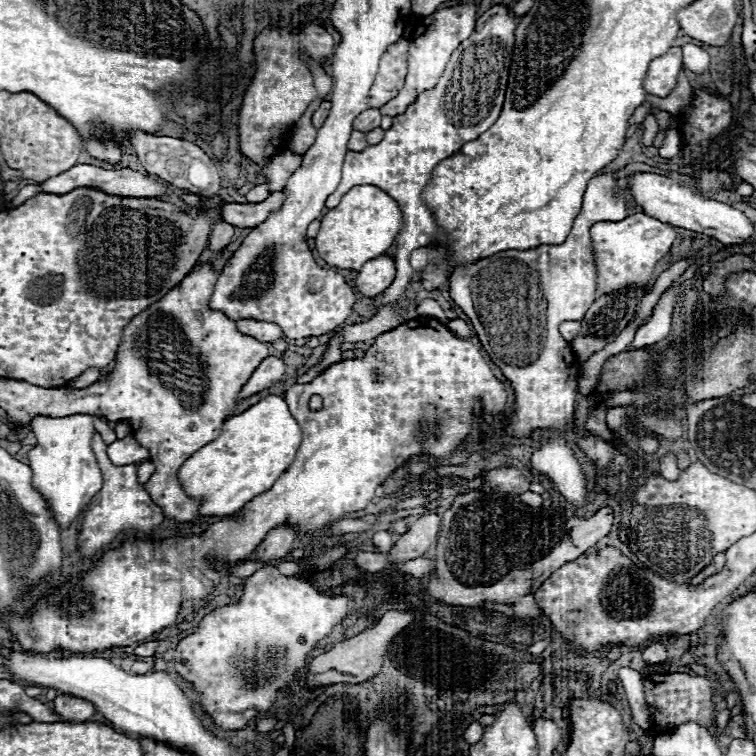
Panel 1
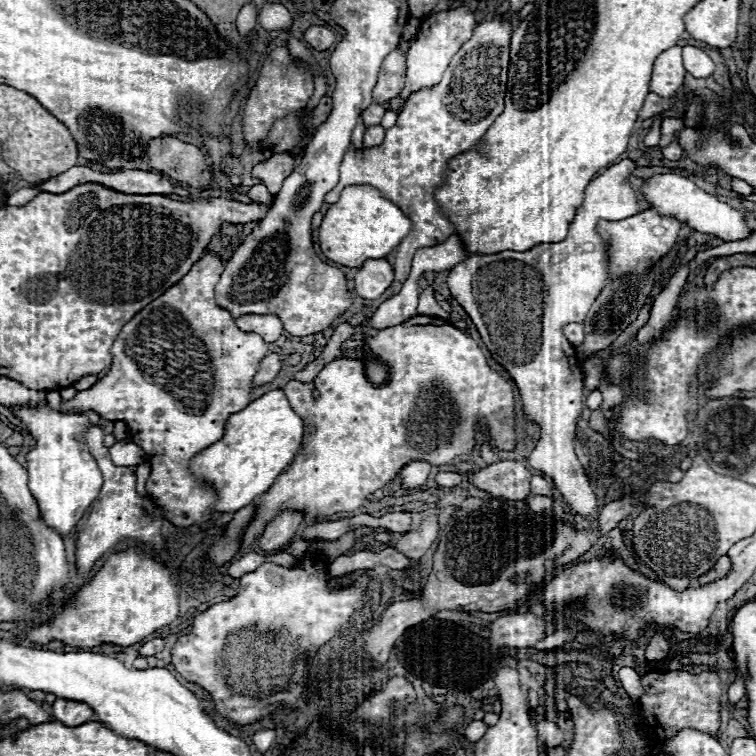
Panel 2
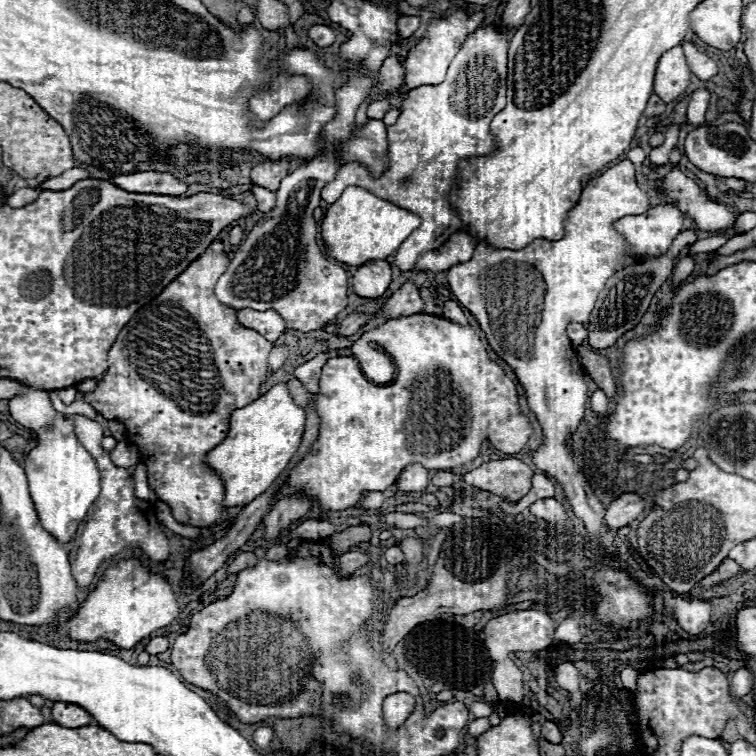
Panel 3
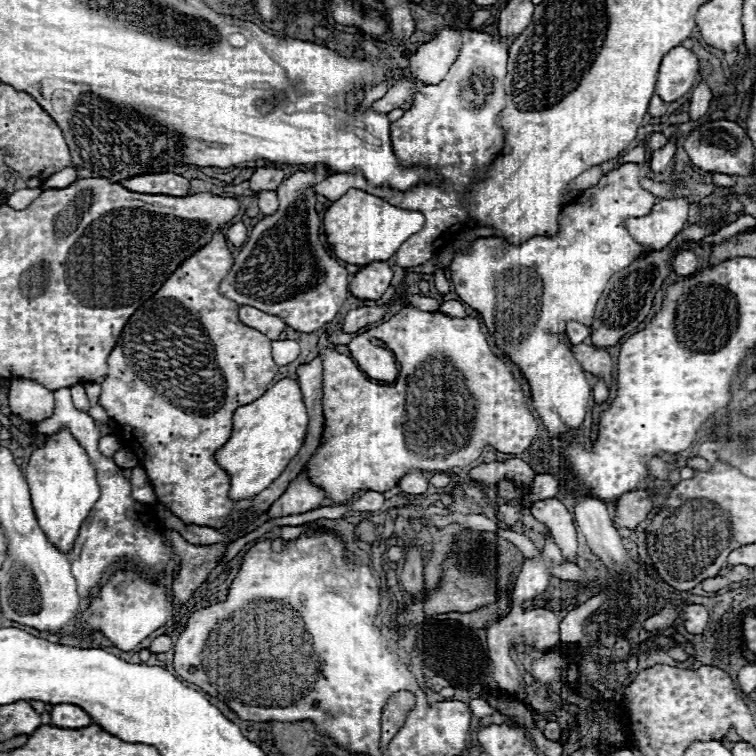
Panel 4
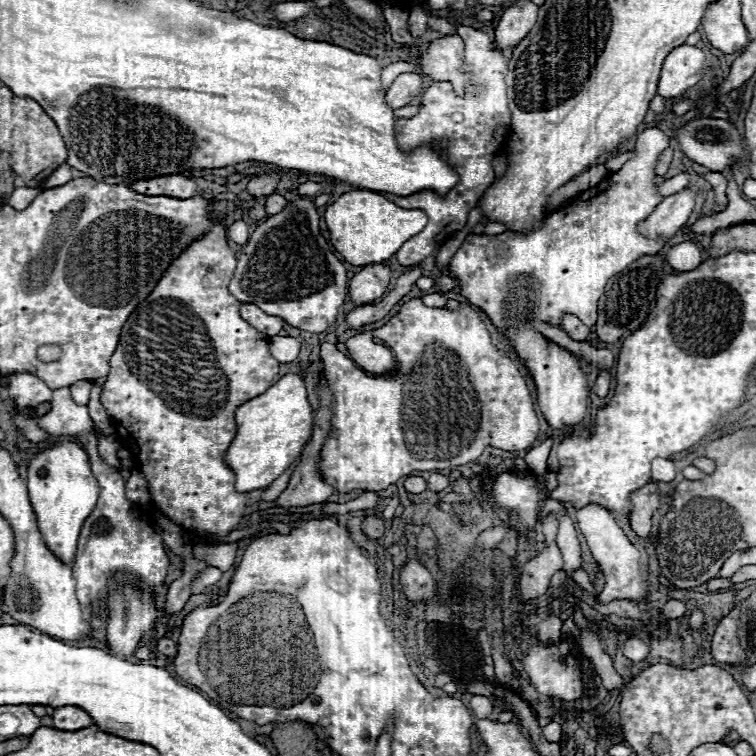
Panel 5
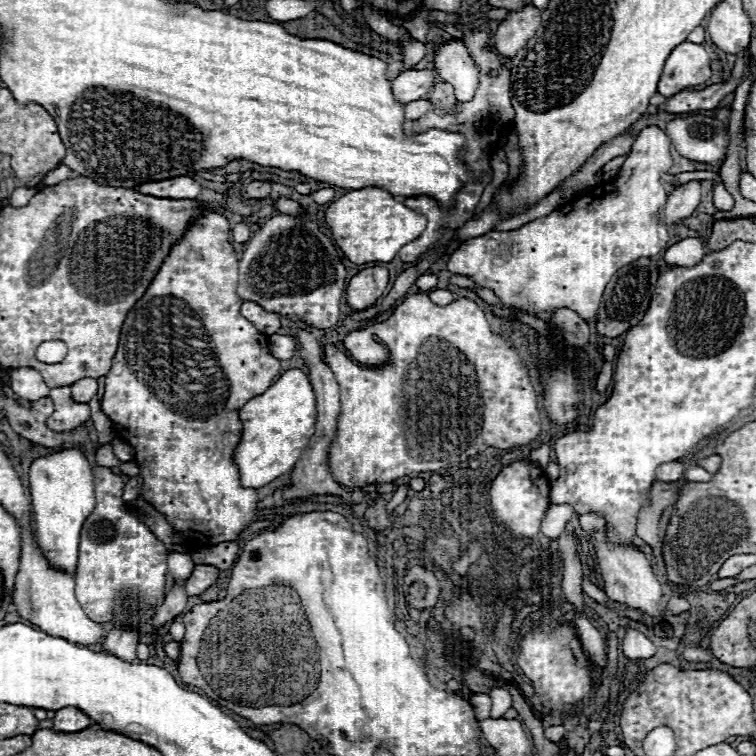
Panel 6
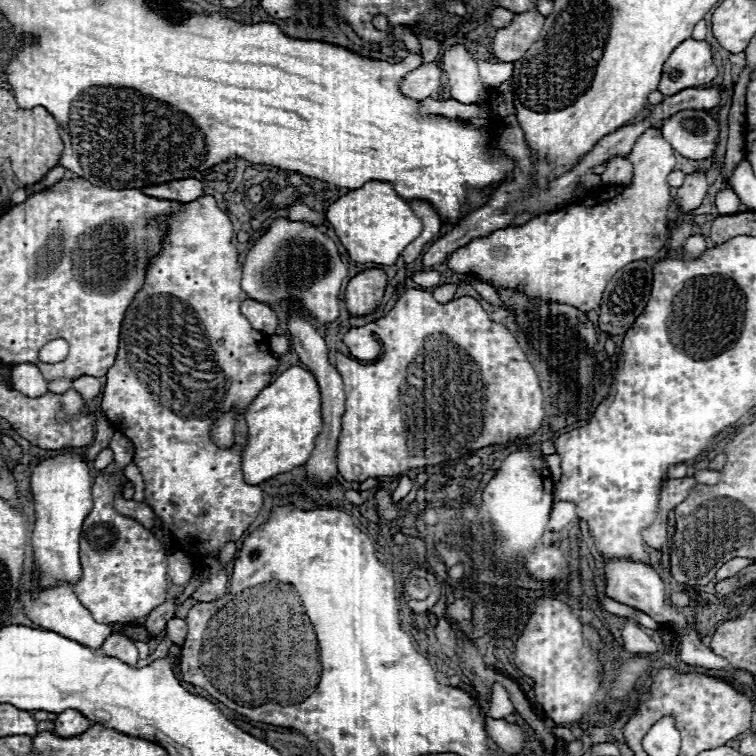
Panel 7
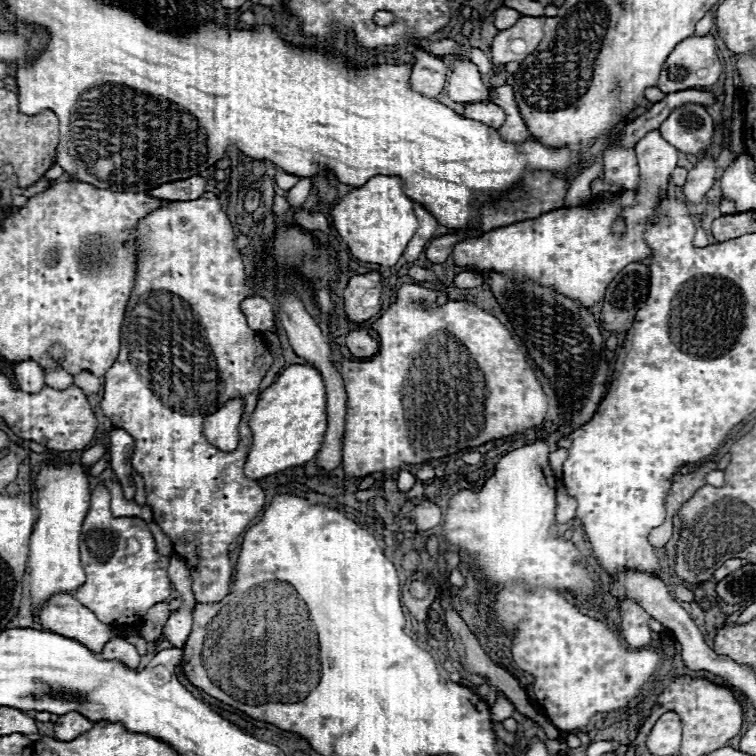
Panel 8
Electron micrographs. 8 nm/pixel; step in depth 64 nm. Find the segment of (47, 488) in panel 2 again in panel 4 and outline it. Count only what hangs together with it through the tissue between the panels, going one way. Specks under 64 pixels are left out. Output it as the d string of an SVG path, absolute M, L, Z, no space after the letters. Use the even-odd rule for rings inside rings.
M12 378L8 400L12 414L30 424L48 418L54 408L54 392L30 378ZM60 430L46 438L46 444L32 452L26 466L26 482L30 486L34 512L46 538L64 554L68 554L78 536L80 524L86 520L88 512L100 496L94 468L86 450L76 442L68 430Z

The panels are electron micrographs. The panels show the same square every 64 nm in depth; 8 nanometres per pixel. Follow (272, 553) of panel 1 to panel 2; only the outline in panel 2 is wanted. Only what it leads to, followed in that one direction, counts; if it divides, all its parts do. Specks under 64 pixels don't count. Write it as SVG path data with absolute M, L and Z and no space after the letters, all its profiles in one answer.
M282 510L274 520L270 520L260 536L258 544L264 554L284 550L292 540L296 530L300 528L304 514L300 510Z

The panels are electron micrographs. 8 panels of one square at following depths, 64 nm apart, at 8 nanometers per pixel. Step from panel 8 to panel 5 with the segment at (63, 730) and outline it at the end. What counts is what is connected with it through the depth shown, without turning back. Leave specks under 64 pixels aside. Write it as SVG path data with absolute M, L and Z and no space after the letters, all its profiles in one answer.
M64 706L64 708L56 708L54 712L54 728L56 730L66 730L66 732L74 732L74 730L82 730L92 726L92 718L76 706Z

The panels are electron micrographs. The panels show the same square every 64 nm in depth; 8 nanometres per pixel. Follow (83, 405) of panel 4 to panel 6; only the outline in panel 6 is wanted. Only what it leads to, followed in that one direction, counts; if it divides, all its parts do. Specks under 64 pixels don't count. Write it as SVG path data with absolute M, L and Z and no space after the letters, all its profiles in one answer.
M82 378L78 382L72 384L72 396L78 400L78 402L90 402L98 392L98 382L94 378Z

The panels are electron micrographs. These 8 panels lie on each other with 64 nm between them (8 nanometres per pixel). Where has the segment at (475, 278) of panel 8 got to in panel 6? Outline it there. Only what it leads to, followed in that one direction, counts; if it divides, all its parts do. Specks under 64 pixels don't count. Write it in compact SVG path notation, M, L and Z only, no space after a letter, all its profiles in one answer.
M448 288L432 290L428 296L432 302L436 302L440 306L448 305L453 301L452 293Z

